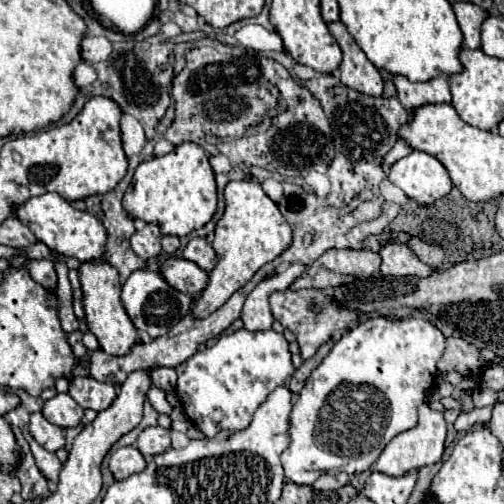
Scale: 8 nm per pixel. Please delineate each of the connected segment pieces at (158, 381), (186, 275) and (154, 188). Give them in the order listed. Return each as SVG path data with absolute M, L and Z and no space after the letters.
M173 368L151 370L151 382L153 382L153 386L157 386L157 388L161 388L165 392L175 388L175 378L177 378L177 374L175 374Z
M185 258L165 260L161 266L161 274L167 278L167 282L171 282L171 286L191 296L199 296L209 284L209 274L201 270L195 262Z
M185 142L165 156L141 162L123 198L123 206L131 216L157 224L161 234L187 236L205 226L217 212L217 184L207 152L199 144Z

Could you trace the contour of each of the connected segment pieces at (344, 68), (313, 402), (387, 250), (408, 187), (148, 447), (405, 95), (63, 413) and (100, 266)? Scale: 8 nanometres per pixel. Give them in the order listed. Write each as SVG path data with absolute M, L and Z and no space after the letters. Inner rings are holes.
M343 22L329 24L329 30L343 50L343 62L339 66L341 82L347 88L353 88L361 94L379 98L383 94L383 80L381 80L379 70L367 60L365 52L351 38L351 34L347 32Z
M369 318L343 334L293 404L291 444L281 454L285 480L313 484L321 474L369 470L393 436L417 424L417 406L435 384L435 364L443 350L445 336L423 318L399 322Z
M387 244L387 246L381 248L379 256L383 258L383 262L381 262L381 274L383 276L421 276L421 278L427 278L427 276L433 274L433 270L427 264L423 264L413 254L413 250L409 246L403 246L403 244Z
M419 150L397 160L389 170L389 180L419 204L431 204L453 188L445 166L435 156Z
M161 426L147 428L139 434L137 448L141 450L141 454L145 458L155 456L155 454L163 454L165 450L171 448L171 432L167 428L161 428Z
M395 76L397 98L403 108L413 112L425 104L451 104L451 90L445 78L433 78L427 82L409 82L405 76Z
M57 394L43 406L43 416L61 428L73 428L81 424L83 408L69 396L69 394Z
M95 260L95 262L85 262L79 270L79 278L81 278L81 290L83 290L83 304L85 304L85 314L87 314L87 324L89 330L97 336L103 352L111 354L111 356L125 356L131 352L133 346L139 344L139 336L137 330L131 322L131 318L127 316L123 304L121 304L121 282L119 282L119 274L117 270L103 262L103 260Z

